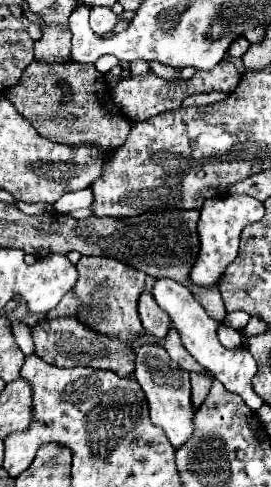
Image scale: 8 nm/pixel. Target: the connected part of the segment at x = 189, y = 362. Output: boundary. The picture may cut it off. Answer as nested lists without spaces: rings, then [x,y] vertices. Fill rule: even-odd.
[[[175,329],[169,331],[169,337],[163,341],[163,347],[167,349],[169,357],[187,373],[203,373],[203,369],[197,365],[197,361],[187,353],[187,349],[183,349],[183,343],[179,341],[179,333],[175,333]]]

